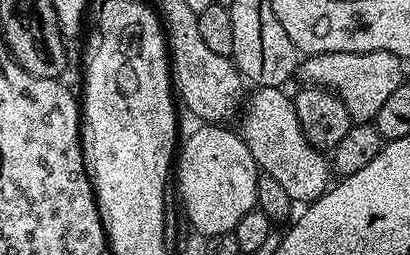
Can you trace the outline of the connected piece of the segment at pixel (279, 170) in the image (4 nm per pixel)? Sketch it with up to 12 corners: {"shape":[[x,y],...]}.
{"shape":[[281,87],[249,92],[240,134],[295,204],[331,186]]}

